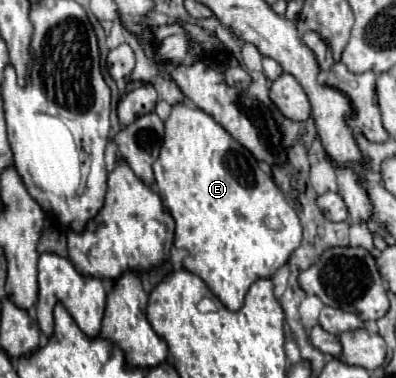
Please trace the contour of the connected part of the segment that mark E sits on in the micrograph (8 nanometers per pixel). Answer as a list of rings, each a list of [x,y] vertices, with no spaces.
[[[176,104],[172,106],[172,114],[164,126],[166,134],[160,156],[154,162],[154,176],[160,188],[162,204],[176,222],[174,246],[184,252],[184,270],[200,276],[230,312],[238,312],[244,304],[248,288],[260,278],[272,278],[274,272],[284,266],[290,254],[300,246],[300,220],[272,176],[258,166],[258,160],[250,154],[250,150],[236,142],[206,112],[186,104]]]

